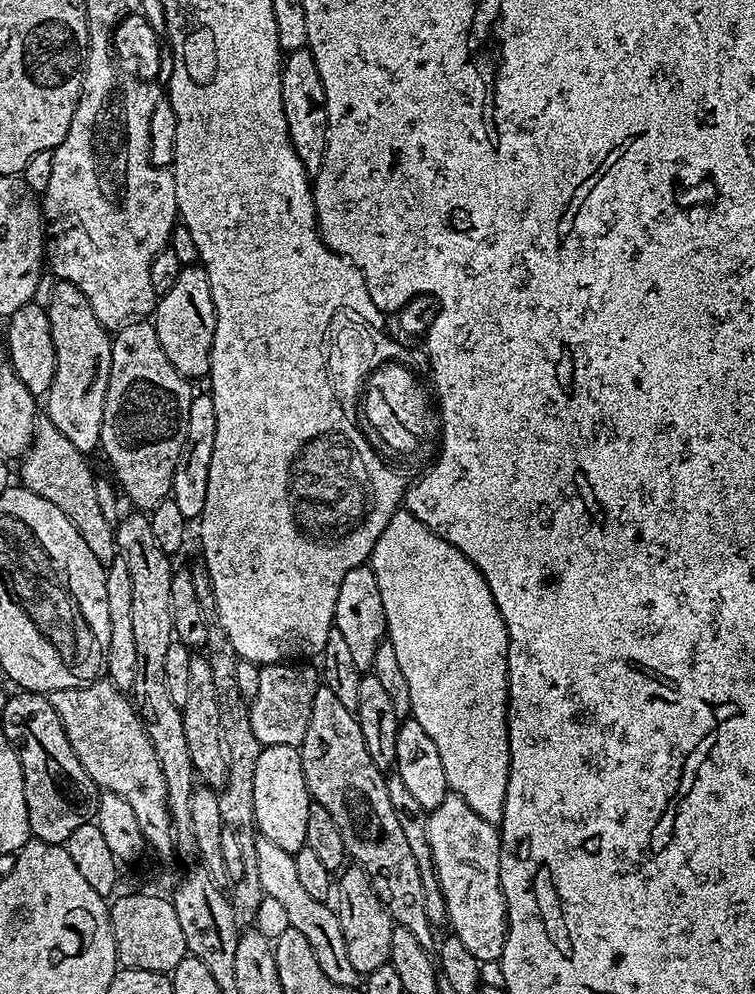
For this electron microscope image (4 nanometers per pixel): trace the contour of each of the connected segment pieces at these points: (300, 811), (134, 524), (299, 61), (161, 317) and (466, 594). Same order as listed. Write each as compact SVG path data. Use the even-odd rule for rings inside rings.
M294 746L261 747L254 764L254 818L257 833L263 839L282 846L282 850L296 853L306 846L306 818L313 801L308 794L306 778L302 774L302 758Z
M136 510L133 516L125 515L115 525L116 547L130 570L132 583L132 624L134 626L135 653L138 675L134 678L130 696L134 707L144 722L144 729L158 754L158 766L162 766L162 778L166 778L166 798L172 815L172 831L175 849L190 858L196 856L194 826L190 822L190 794L198 777L190 762L190 749L186 747L186 729L182 727L182 708L170 698L166 690L166 650L174 642L172 615L170 614L170 578L174 564L158 546L145 513Z
M309 48L294 50L283 57L280 70L282 78L282 110L286 110L286 126L290 130L290 142L302 158L302 166L309 174L315 174L322 166L326 154L326 90L322 90L322 78L318 78L318 66L314 66L314 54Z
M200 264L181 267L171 290L159 297L154 309L154 323L158 342L170 358L170 366L189 381L196 382L199 376L207 377L212 371L212 347L216 329L214 298L210 294L210 278Z
M397 510L392 515L378 542L374 542L370 563L374 570L374 578L378 578L378 590L382 594L382 608L388 623L386 638L394 646L395 657L402 666L403 677L406 678L410 688L411 719L416 720L418 726L422 726L422 730L426 730L426 734L430 734L430 738L434 741L434 747L442 757L442 767L446 769L449 789L455 795L461 796L466 806L470 806L470 810L478 814L478 818L486 818L486 822L499 826L504 817L506 786L510 778L510 742L508 741L508 635L506 622L498 610L498 602L494 602L494 594L490 594L490 586L486 586L486 578L482 578L474 562L470 562L470 558L466 558L462 550L451 551L437 547L434 538L423 535L418 518L414 518L406 510Z

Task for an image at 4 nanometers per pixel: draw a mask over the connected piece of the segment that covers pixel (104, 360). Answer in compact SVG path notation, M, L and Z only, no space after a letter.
M65 280L53 283L52 293L46 299L50 334L54 338L56 369L48 400L47 420L62 432L80 452L91 454L100 448L102 410L106 406L106 390L110 378L112 336L109 329L98 322L86 294Z

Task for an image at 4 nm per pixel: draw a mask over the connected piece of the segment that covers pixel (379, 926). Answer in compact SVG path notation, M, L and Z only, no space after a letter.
M359 866L341 871L334 888L334 907L342 926L342 938L346 938L346 950L354 970L367 974L378 970L378 966L390 961L390 938L394 921L392 915L384 909L384 903L372 888L372 880Z

